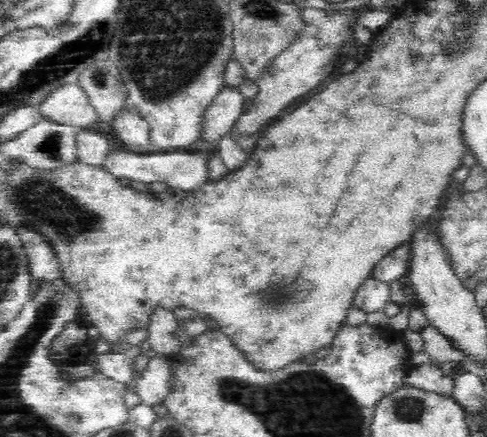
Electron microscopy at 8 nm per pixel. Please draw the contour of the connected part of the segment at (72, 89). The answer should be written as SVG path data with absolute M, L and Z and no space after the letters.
M78 82L61 87L38 107L44 118L77 129L88 128L90 124L101 121L95 107L90 104L84 91L78 87Z

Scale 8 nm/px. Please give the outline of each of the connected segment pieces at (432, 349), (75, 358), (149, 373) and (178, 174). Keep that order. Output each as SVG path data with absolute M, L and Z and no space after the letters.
M426 325L419 330L422 340L424 340L423 351L430 354L436 362L449 369L463 367L465 356L459 354L451 342L442 336L433 326Z
M78 318L66 321L63 329L47 344L47 359L54 362L59 368L68 364L85 364L93 355L93 341L88 337L88 326Z
M158 353L156 356L150 357L146 369L138 376L136 381L135 393L140 403L150 407L161 404L171 383L171 366L166 355Z
M116 150L112 154L106 156L102 167L107 174L112 175L114 178L143 182L150 184L153 182L164 182L169 187L180 189L183 191L191 191L200 188L203 184L208 182L208 168L209 160L201 157L200 154L190 152L154 152L154 154L136 154L136 152L126 152L126 150Z

